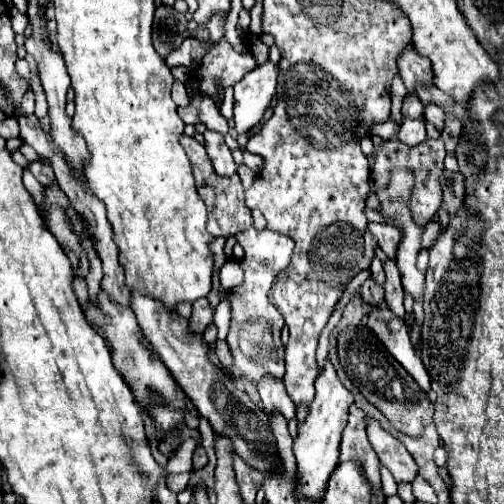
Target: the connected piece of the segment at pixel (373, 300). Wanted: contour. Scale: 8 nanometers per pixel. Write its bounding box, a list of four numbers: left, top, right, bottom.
[361,278,383,304]

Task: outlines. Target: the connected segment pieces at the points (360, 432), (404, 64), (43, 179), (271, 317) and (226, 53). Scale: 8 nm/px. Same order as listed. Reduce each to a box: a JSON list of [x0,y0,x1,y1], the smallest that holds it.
[[340,414,381,496],[397,44,433,90],[27,162,55,184],[227,226,295,386],[195,36,257,106]]

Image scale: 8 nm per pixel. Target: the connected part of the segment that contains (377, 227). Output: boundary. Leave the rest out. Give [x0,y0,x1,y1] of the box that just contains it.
[369,222,399,258]

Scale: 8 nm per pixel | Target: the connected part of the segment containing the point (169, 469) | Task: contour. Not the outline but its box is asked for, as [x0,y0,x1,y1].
[165,439,199,474]

